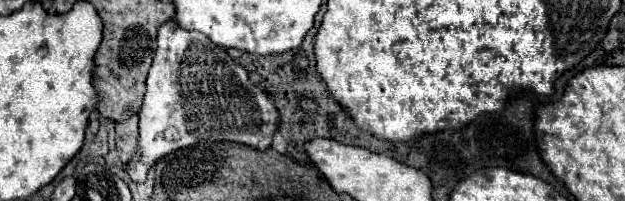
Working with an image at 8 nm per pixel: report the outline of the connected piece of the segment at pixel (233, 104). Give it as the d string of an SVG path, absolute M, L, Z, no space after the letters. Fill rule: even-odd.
M168 21L158 31L158 49L148 71L144 103L138 115L140 115L138 151L126 163L128 175L134 183L144 183L150 167L166 153L172 153L180 147L190 147L200 141L236 141L264 151L270 147L278 123L278 111L274 103L270 101L270 97L266 97L266 93L262 93L262 89L254 89L254 85L250 85L248 73L246 69L240 69L238 61L230 59L228 53L222 47L214 45L204 33L182 29L174 21Z

